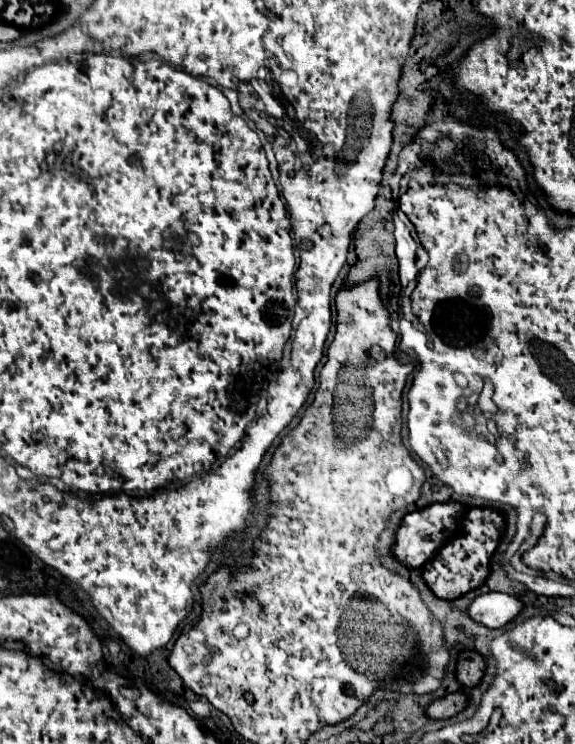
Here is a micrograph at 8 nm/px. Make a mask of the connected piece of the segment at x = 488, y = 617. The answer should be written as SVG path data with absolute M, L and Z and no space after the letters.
M485 593L473 599L467 613L473 621L489 629L499 629L509 623L521 609L523 603L517 597L511 597L507 593Z

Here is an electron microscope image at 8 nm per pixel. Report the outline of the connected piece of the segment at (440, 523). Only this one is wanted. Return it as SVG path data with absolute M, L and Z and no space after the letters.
M435 503L405 515L395 531L395 543L391 547L395 559L407 569L419 569L437 549L441 549L441 545L445 545L445 541L449 541L449 537L453 537L453 529L457 529L457 521L461 521L461 517L465 517L465 507L459 503Z

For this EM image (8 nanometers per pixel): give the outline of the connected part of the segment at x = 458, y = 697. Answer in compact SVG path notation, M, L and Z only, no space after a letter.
M449 693L447 697L441 697L441 699L435 699L427 709L427 717L431 719L447 719L447 717L453 717L457 715L463 707L465 707L465 693Z

